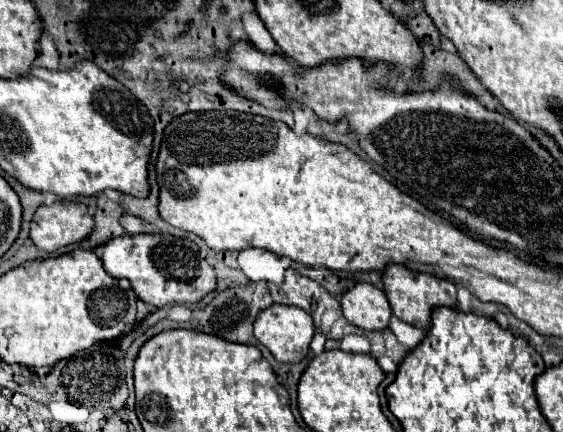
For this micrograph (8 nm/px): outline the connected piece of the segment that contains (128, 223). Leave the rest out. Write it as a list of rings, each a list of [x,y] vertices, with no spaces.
[[[123,214],[119,222],[121,222],[121,226],[125,228],[127,234],[141,234],[141,232],[149,232],[151,230],[149,224],[145,224],[141,218],[131,216],[131,214]]]

